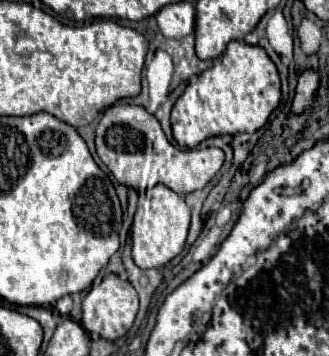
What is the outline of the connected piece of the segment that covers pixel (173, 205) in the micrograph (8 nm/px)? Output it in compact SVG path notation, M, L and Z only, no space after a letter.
M155 185L147 191L147 201L137 205L135 221L131 227L131 241L133 241L133 261L141 269L153 269L167 265L173 257L177 257L187 239L189 231L189 207L181 195L171 191L165 185Z

